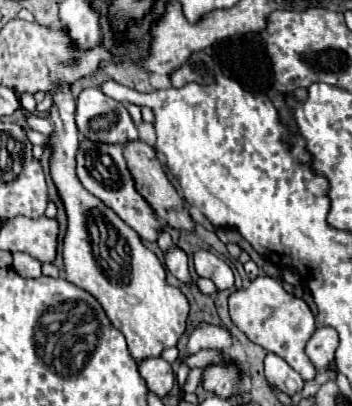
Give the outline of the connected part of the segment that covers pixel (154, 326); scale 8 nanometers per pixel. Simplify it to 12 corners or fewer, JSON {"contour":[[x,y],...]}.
{"contour":[[70,86],[52,90],[50,176],[64,274],[132,360],[186,330],[188,300],[142,238],[76,176]]}

